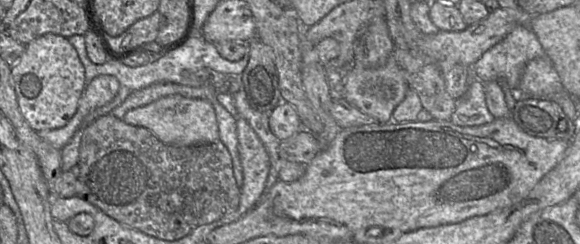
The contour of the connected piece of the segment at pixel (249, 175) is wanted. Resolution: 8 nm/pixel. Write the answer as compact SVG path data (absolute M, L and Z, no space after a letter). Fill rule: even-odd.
M242 117L236 118L238 152L243 170L238 208L216 221L216 228L236 221L253 208L265 193L269 174L268 152L249 123Z

